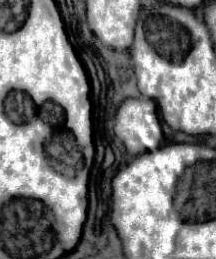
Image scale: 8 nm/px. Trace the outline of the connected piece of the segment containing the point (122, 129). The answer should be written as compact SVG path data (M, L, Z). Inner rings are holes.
M125 99L117 111L115 135L131 155L155 151L163 143L157 105L151 99Z

